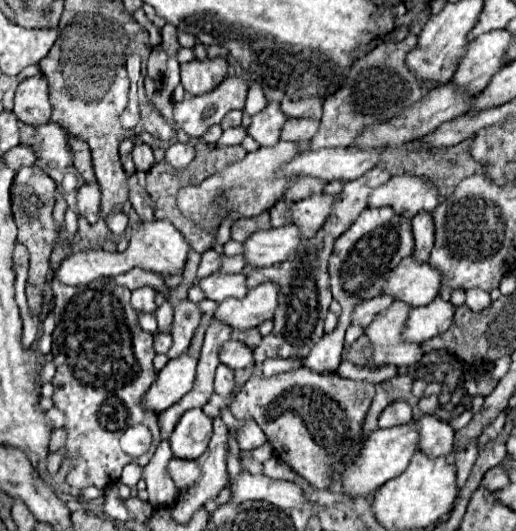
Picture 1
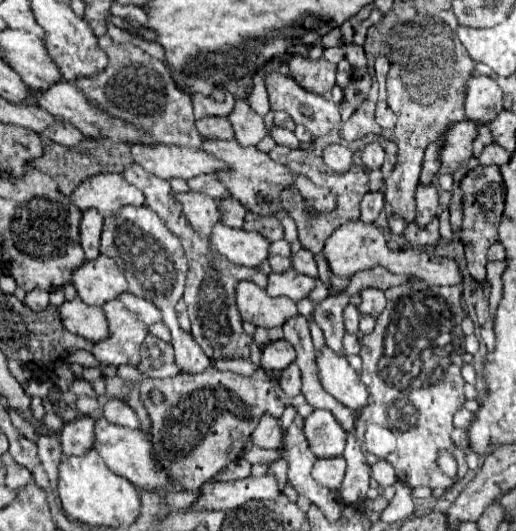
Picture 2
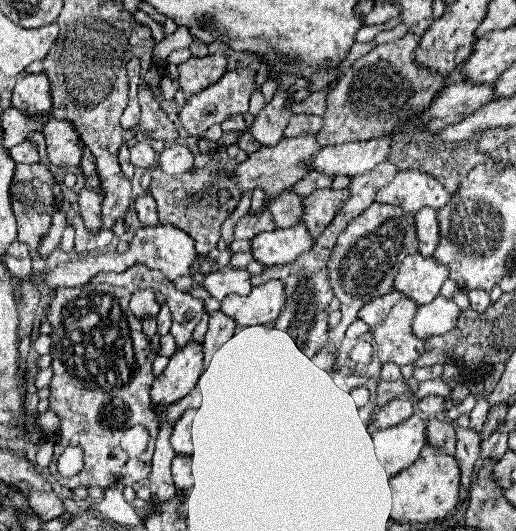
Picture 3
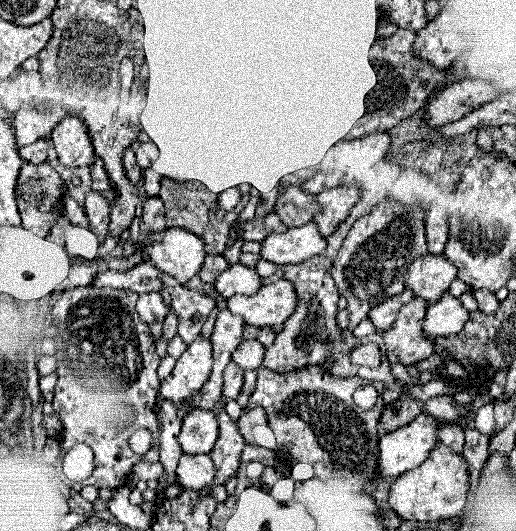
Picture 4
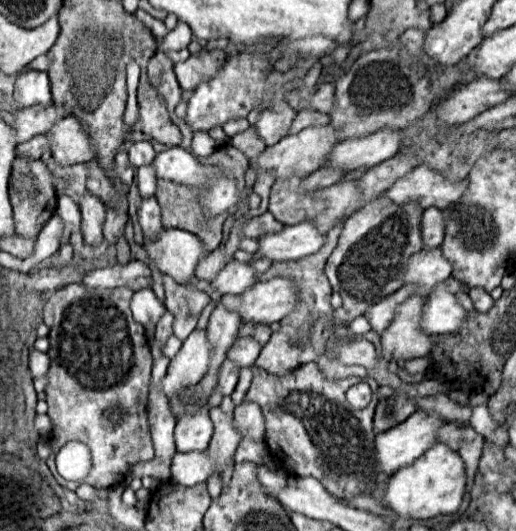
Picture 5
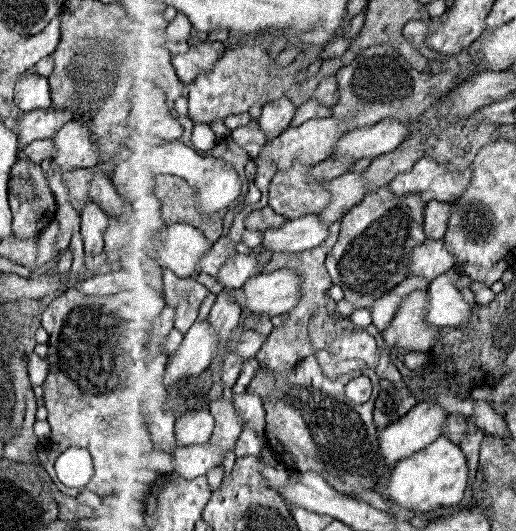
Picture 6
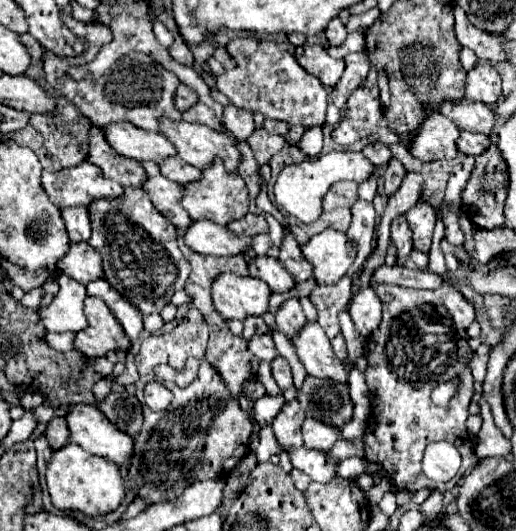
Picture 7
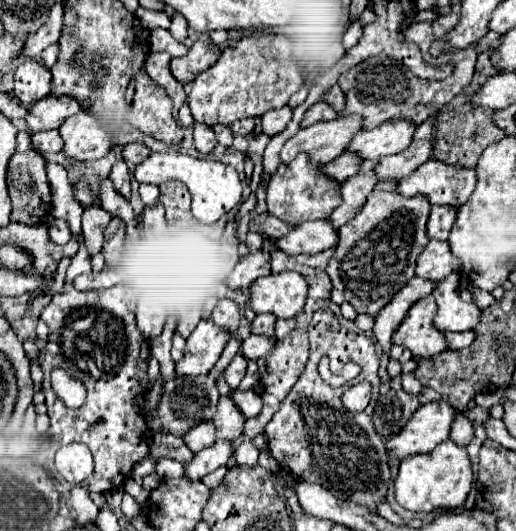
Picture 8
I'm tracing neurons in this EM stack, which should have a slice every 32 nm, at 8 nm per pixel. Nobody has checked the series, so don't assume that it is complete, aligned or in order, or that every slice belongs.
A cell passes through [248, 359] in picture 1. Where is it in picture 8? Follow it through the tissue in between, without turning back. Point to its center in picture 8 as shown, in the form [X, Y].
[255, 348]

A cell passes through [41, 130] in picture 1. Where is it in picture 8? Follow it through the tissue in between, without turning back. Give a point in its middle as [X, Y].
[84, 138]

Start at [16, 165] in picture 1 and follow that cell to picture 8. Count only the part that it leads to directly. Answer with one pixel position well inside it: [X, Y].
[45, 142]

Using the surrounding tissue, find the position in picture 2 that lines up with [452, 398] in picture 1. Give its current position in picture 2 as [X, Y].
[63, 398]

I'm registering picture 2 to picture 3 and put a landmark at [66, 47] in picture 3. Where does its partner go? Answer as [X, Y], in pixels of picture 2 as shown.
[449, 47]

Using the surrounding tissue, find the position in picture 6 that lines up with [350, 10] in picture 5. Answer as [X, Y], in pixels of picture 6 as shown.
[350, 4]

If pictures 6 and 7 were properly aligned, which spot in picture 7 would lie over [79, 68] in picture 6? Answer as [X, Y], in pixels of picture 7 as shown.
[436, 62]

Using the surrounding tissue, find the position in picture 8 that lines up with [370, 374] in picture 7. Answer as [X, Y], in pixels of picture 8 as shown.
[145, 374]

